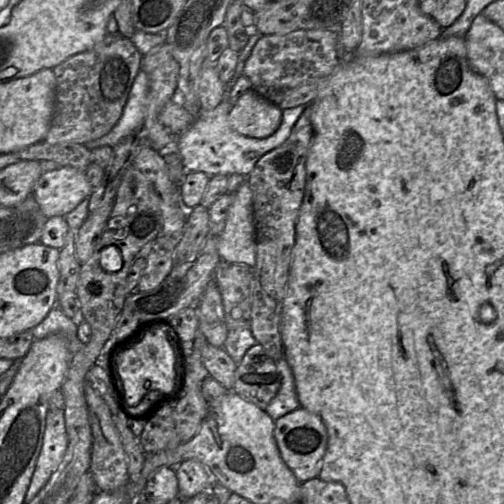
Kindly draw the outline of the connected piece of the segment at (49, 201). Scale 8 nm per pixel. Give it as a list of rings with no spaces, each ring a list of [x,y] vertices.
[[[63,166],[43,172],[33,187],[32,197],[42,213],[51,218],[64,217],[91,193],[85,171]]]

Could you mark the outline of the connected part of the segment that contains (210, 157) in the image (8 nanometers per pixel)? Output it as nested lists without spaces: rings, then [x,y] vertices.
[[[255,33],[249,37],[245,47],[241,50],[234,76],[227,83],[226,97],[213,110],[201,111],[194,123],[177,139],[177,151],[187,172],[203,172],[209,177],[215,175],[241,174],[248,177],[258,160],[266,153],[281,146],[290,136],[296,122],[304,113],[306,106],[300,105],[294,108],[282,110],[282,122],[278,130],[271,136],[263,139],[250,138],[234,131],[228,122],[228,115],[232,109],[228,95],[237,79],[243,75],[245,63],[249,58],[255,44],[263,34]]]

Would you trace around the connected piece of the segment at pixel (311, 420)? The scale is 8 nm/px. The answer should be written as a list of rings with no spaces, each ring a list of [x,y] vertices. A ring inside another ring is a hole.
[[[299,407],[275,421],[274,437],[283,461],[300,483],[319,476],[328,443],[327,428],[320,416]]]

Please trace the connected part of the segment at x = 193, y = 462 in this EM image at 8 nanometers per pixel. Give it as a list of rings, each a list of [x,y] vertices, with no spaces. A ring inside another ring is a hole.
[[[187,459],[176,467],[178,496],[189,499],[198,493],[211,493],[217,480],[210,470],[198,459]]]

